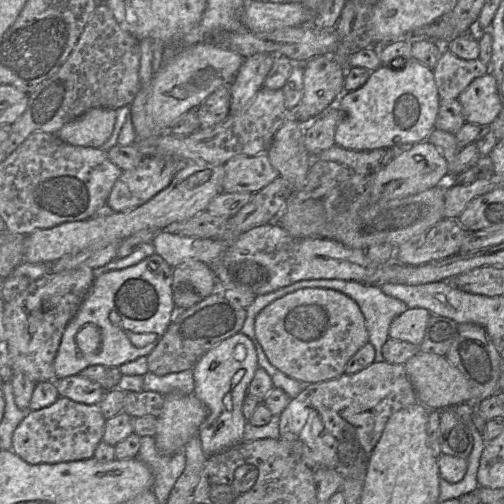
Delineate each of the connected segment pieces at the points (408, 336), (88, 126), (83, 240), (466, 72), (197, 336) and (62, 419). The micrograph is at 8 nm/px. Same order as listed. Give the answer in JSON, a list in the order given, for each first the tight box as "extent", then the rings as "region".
[{"extent":[388,308,431,346],"region":[[[408,308],[393,319],[388,335],[419,346],[423,341],[427,322],[431,313],[424,308]]]},{"extent":[56,109,116,148],"region":[[[91,109],[65,124],[56,136],[73,146],[101,148],[113,132],[116,115],[116,109]]]},{"extent":[23,161,224,265],"region":[[[202,161],[181,163],[181,169],[176,173],[171,183],[148,202],[135,209],[125,212],[101,212],[86,220],[65,222],[49,229],[35,230],[27,234],[24,241],[23,263],[51,265],[64,255],[78,252],[96,243],[121,242],[141,230],[160,231],[173,224],[180,224],[201,212],[207,211],[210,201],[222,192],[224,176],[224,165],[213,165]]]},{"extent":[433,50,489,101],"region":[[[443,50],[433,68],[440,101],[457,99],[460,93],[475,79],[489,73],[489,65],[480,59],[461,59]]]},{"extent":[147,290,246,376],"region":[[[221,290],[191,308],[177,311],[161,340],[147,356],[148,372],[165,376],[193,369],[206,352],[241,331],[246,315],[246,308],[231,304]]]},{"extent":[11,397,105,464],"region":[[[59,397],[50,406],[26,412],[13,432],[11,450],[29,464],[89,459],[102,441],[105,421],[98,405],[87,405]]]}]

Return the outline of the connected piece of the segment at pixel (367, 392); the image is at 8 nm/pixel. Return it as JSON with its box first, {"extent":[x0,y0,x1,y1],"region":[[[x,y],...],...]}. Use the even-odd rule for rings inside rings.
{"extent":[279,360,417,479],"region":[[[385,360],[373,362],[357,373],[344,373],[332,380],[306,385],[279,416],[280,439],[290,444],[292,455],[313,471],[329,468],[334,469],[343,479],[365,479],[369,459],[389,417],[416,402],[417,395],[403,364],[392,364]]]}

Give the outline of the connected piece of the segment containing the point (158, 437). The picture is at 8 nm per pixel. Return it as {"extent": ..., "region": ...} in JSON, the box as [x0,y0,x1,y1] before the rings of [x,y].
{"extent":[154,394,208,456],"region":[[[194,394],[164,396],[154,439],[158,453],[171,456],[183,450],[186,443],[198,434],[208,415],[208,409]]]}

